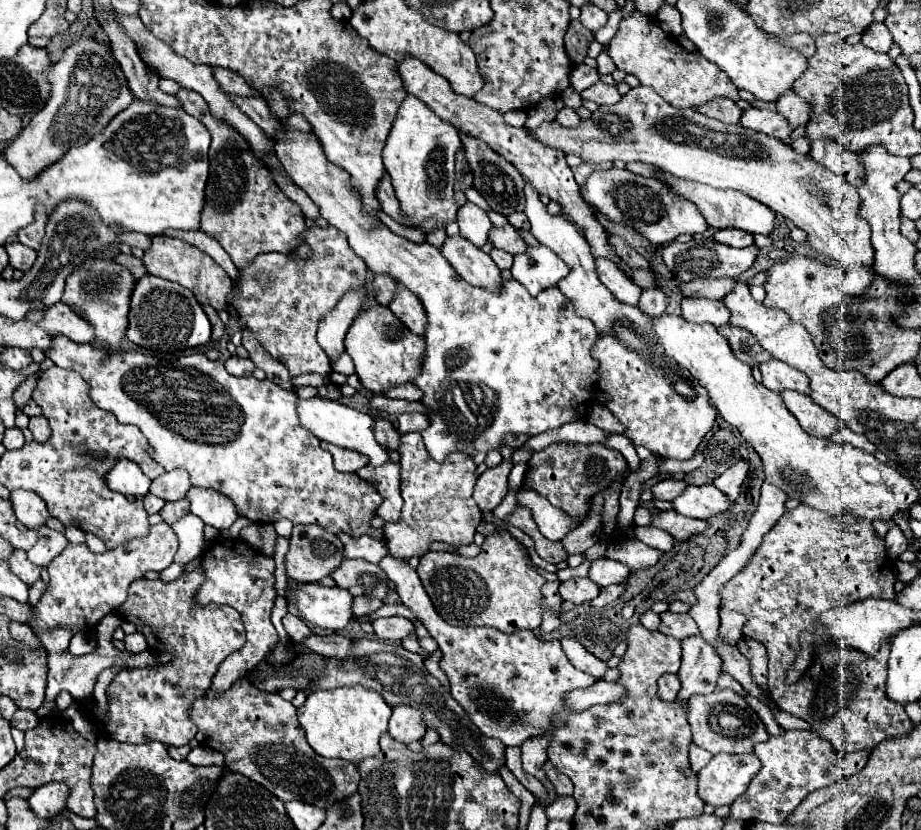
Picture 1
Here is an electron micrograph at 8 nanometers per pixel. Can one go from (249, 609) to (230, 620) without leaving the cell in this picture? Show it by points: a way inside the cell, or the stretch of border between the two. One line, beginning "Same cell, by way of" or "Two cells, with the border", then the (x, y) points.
Two cells, with the border (196, 601), (202, 605), (209, 605), (210, 603), (229, 605), (237, 609), (241, 615), (245, 627), (246, 644), (242, 649), (224, 659)

